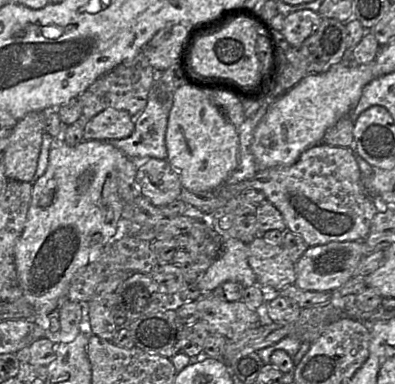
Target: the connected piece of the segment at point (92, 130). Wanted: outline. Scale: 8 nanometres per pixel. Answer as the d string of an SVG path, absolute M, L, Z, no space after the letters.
M107 108L84 126L84 140L109 140L129 137L135 129L134 117L126 111Z

